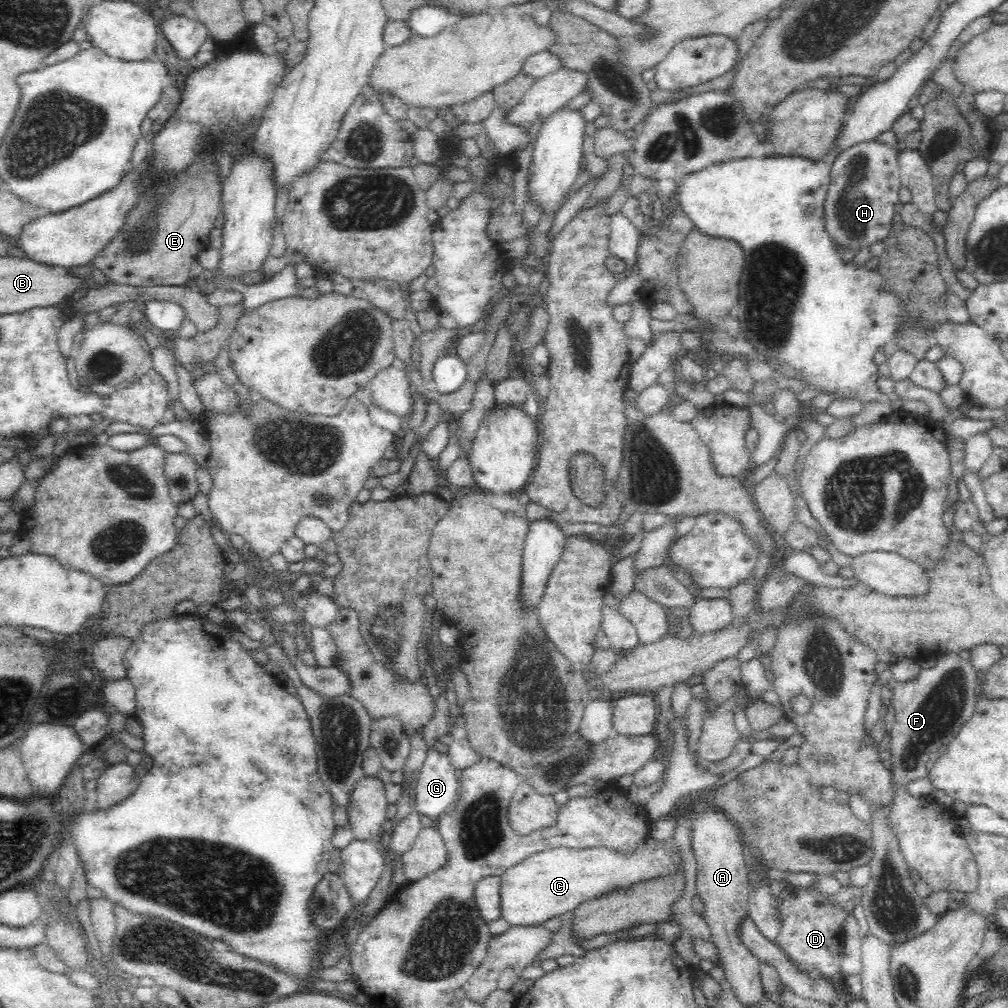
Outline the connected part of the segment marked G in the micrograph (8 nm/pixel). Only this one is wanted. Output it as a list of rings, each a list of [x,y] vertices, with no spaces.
[[[429,749],[416,776],[413,808],[433,822],[456,802],[460,771],[452,766],[448,754]]]

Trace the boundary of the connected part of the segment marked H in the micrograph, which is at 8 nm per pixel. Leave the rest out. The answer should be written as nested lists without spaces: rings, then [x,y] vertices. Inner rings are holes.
[[[875,140],[852,147],[833,163],[823,219],[835,246],[858,254],[860,248],[883,242],[890,236],[899,203],[901,178],[896,148]]]

